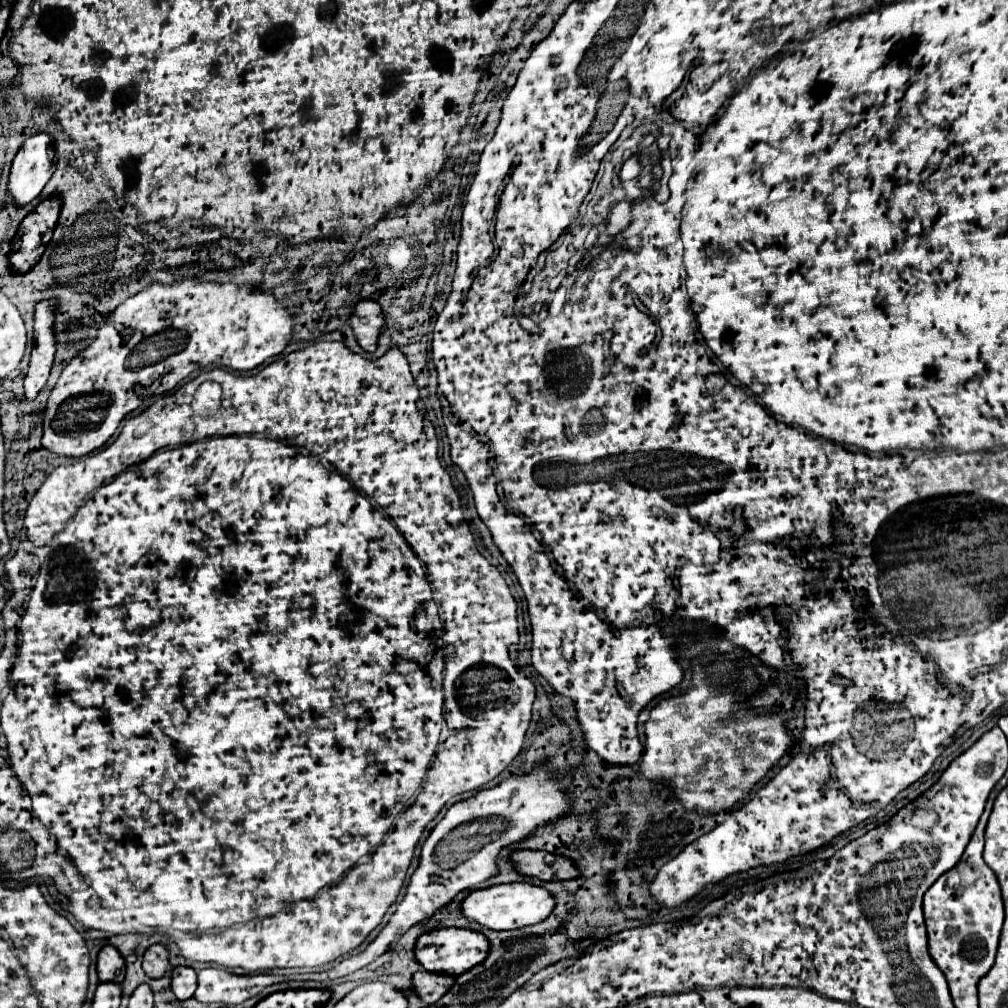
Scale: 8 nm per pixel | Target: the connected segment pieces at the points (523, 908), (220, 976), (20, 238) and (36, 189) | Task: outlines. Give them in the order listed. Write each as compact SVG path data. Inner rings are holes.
M516 882L516 884L500 884L472 892L462 902L462 912L466 918L476 920L478 924L488 926L492 930L516 930L546 920L552 914L554 906L556 900L546 888L534 886L530 882Z
M204 968L198 970L198 988L194 998L198 1002L222 1002L226 1006L234 1006L256 996L262 988L284 980L288 978L274 974L238 976L222 968Z
M48 198L42 200L20 224L12 252L10 252L10 264L14 272L28 272L42 256L46 244L52 238L52 232L56 228L58 216L60 216L60 198Z
M38 132L24 140L12 162L8 182L8 192L14 196L16 204L26 206L42 192L56 170L56 162L56 146L50 134Z

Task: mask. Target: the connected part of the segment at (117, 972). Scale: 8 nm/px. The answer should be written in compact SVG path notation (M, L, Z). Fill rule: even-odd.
M104 946L98 954L98 976L102 982L122 982L126 976L126 962L114 946Z

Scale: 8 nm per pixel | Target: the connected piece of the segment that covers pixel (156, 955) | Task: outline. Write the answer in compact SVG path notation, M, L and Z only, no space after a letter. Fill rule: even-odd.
M152 944L144 954L142 968L150 978L162 978L168 970L168 958L170 956L164 944Z

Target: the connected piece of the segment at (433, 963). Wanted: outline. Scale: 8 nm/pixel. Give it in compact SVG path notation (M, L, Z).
M440 928L426 932L418 938L416 942L416 958L418 962L434 972L434 970L444 970L446 974L460 976L462 972L468 972L472 966L478 966L486 960L488 956L488 938L482 932L476 930L466 930L466 928Z

